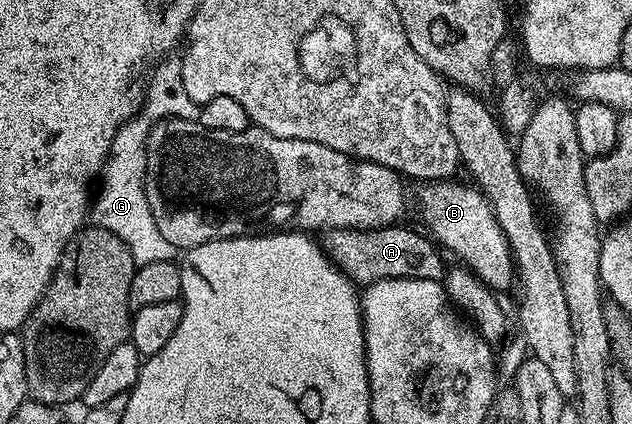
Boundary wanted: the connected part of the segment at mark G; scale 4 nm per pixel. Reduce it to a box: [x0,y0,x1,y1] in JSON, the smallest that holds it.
[89,53,200,265]

